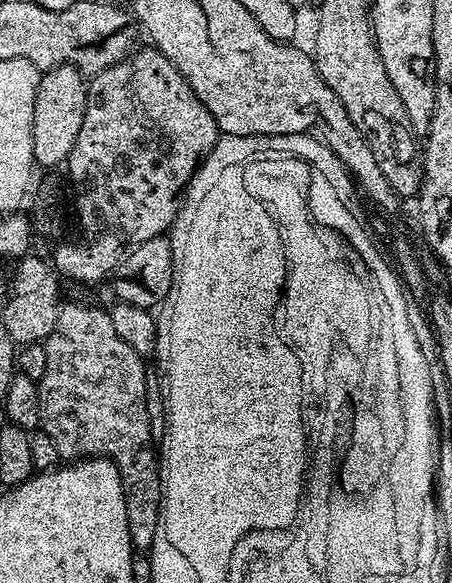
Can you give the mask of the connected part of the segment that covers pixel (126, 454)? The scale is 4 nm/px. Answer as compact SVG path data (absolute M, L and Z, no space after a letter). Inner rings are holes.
M63 305L59 312L59 319L50 335L45 338L46 355L48 356L48 368L44 368L44 376L38 382L40 392L40 416L42 421L40 428L48 436L52 436L52 444L56 444L56 452L62 460L81 460L87 456L105 456L112 459L122 477L122 487L126 493L126 507L128 508L128 532L134 541L135 551L149 551L150 546L156 540L156 528L162 511L162 476L160 462L156 457L156 443L152 440L152 428L148 424L148 396L146 395L146 371L147 363L144 364L143 355L138 354L116 332L109 313L105 309L97 310L94 306L68 306Z

